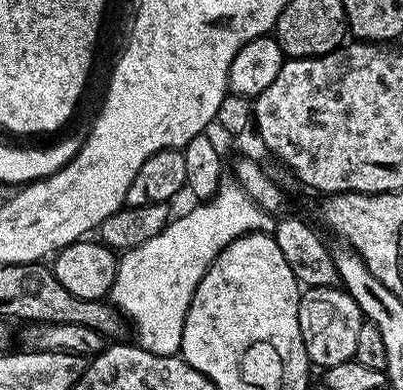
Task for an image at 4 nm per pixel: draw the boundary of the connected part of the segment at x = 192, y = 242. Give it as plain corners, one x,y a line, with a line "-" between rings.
225,180
212,198
199,204
195,212
173,218
159,236
151,236
147,244
124,251
108,297
125,315
132,329
133,326
137,329
136,345
152,354
176,355
183,340
187,308
209,265
227,244
244,234
272,234
274,225
275,218
270,211
264,210
236,180

